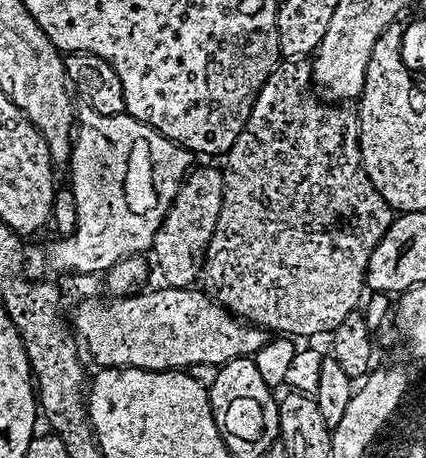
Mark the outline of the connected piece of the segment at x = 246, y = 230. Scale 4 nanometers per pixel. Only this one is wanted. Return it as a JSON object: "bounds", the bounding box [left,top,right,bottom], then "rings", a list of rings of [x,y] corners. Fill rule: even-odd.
{"bounds":[204,60,395,338],"rings":[[[286,60],[273,70],[268,80],[260,88],[260,92],[254,101],[252,112],[240,132],[236,136],[236,144],[226,151],[224,161],[223,178],[223,202],[216,220],[215,231],[211,234],[211,240],[204,251],[204,280],[206,276],[205,293],[209,294],[219,306],[225,306],[231,314],[249,320],[259,328],[265,328],[270,332],[277,332],[282,336],[298,338],[310,338],[313,334],[329,335],[344,316],[355,313],[363,301],[362,290],[366,286],[366,269],[368,260],[380,244],[384,232],[394,222],[395,211],[384,200],[384,196],[372,184],[372,180],[362,168],[362,145],[358,139],[359,115],[354,114],[350,108],[343,108],[338,104],[327,104],[319,100],[312,93],[312,66],[306,60]]]}

